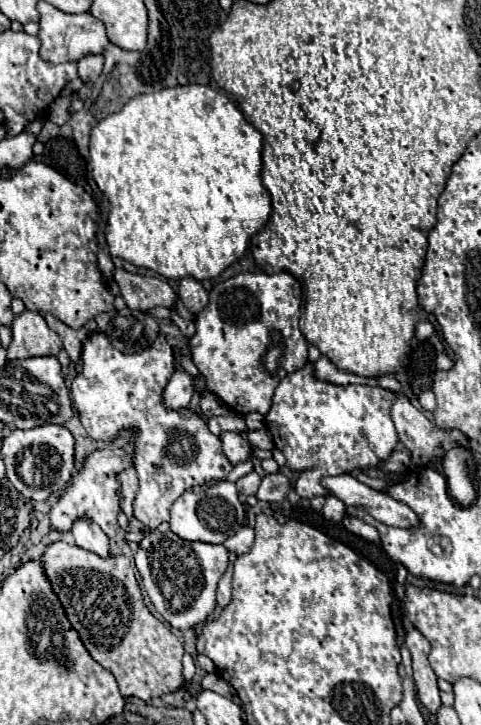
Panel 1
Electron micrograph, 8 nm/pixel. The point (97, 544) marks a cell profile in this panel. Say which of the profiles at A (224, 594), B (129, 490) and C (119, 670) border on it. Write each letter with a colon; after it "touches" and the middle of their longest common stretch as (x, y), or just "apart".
A: apart
B: apart
C: touches (88, 550)

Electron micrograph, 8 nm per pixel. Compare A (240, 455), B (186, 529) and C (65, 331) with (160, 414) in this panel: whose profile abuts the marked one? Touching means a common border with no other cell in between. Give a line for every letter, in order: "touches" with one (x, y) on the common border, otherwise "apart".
A: touches (224, 453)
B: touches (177, 498)
C: touches (81, 349)

